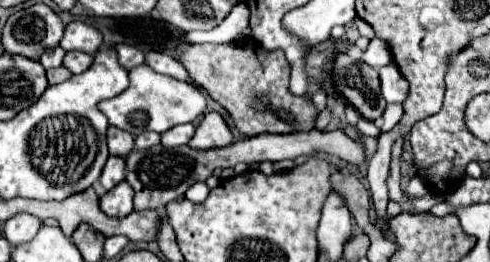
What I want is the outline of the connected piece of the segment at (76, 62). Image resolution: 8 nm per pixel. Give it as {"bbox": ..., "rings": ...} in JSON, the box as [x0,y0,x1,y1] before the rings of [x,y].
{"bbox":[63,52,93,74],"rings":[[[67,52],[65,60],[63,60],[63,66],[67,70],[71,70],[73,74],[81,74],[91,66],[91,62],[93,62],[93,56],[89,56],[85,52]]]}

